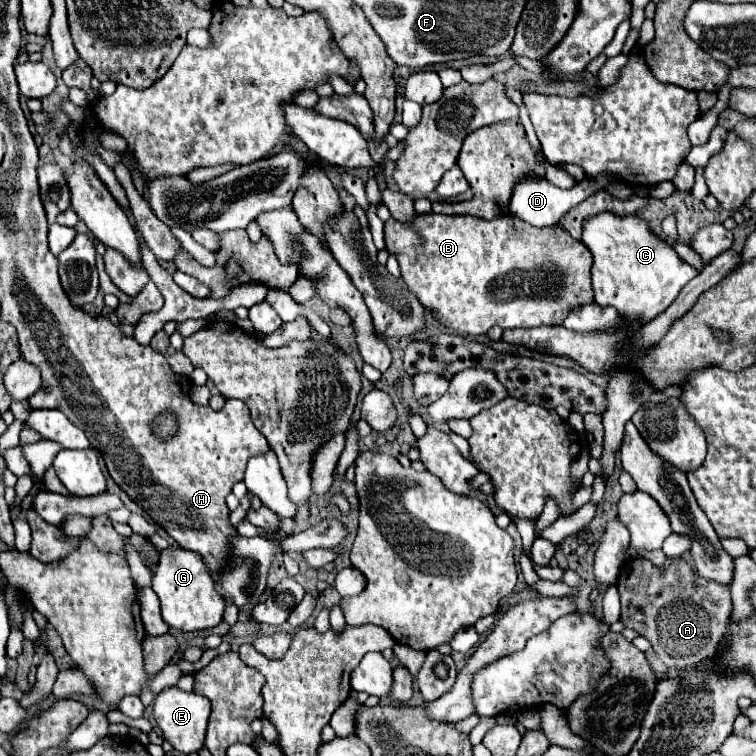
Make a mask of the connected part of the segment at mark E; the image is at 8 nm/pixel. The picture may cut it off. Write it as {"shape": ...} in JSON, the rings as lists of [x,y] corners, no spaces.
{"shape":[[[169,687],[169,689],[163,689],[155,697],[153,715],[163,733],[163,739],[169,741],[173,745],[173,749],[177,749],[179,753],[189,755],[189,753],[197,753],[199,749],[203,749],[209,709],[211,709],[211,705],[209,705],[209,701],[205,701],[205,697],[201,697],[197,693],[185,693],[177,687]]]}

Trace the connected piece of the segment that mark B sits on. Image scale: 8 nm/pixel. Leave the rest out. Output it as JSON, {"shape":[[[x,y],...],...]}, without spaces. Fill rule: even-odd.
{"shape":[[[427,213],[415,215],[407,223],[389,219],[385,223],[385,245],[397,257],[407,287],[441,325],[461,331],[461,335],[481,335],[493,325],[501,329],[561,325],[573,307],[593,301],[591,253],[561,225],[539,229],[513,215],[485,221],[471,215]]]}

